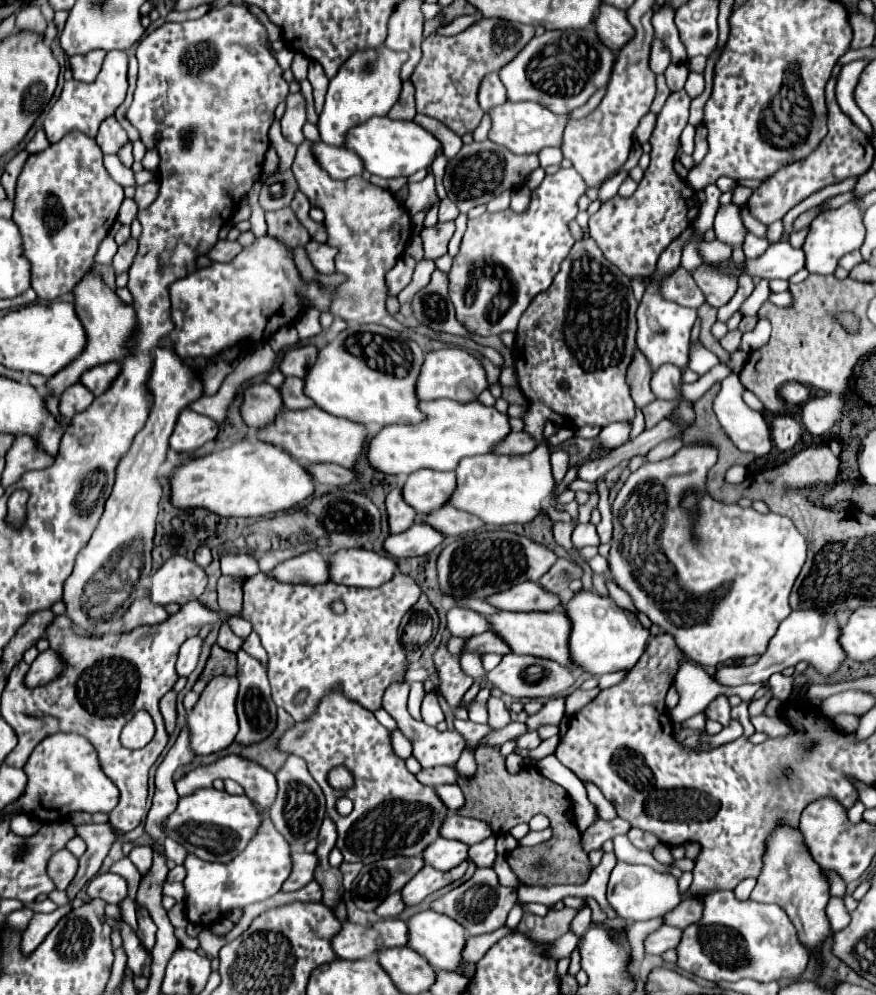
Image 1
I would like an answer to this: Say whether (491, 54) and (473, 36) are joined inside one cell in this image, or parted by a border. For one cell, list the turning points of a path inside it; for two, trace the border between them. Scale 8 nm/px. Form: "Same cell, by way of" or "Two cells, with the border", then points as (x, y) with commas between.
Same cell, by way of (484, 44)

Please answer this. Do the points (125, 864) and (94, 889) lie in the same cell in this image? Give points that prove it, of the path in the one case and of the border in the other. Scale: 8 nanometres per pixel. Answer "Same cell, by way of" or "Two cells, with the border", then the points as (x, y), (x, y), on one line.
Two cells, with the border (110, 872), (117, 873), (118, 875), (121, 875), (122, 877), (124, 877), (124, 879), (126, 879), (129, 896)

